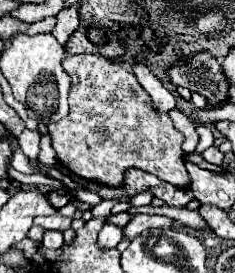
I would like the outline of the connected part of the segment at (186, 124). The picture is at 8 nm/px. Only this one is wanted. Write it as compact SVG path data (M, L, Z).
M172 109L172 111L168 111L168 115L170 115L170 119L174 121L174 127L186 137L186 141L184 141L184 151L186 153L192 153L194 151L194 147L196 147L196 143L198 143L198 133L196 133L196 125L194 125L194 121L188 117L188 115L184 115L182 111L178 111L178 109Z

